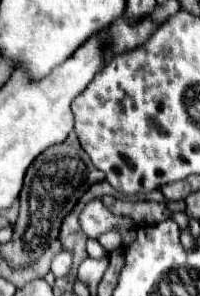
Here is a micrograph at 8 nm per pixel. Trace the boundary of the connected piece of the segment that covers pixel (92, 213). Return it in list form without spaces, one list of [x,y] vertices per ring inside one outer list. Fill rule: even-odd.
[[[99,198],[91,200],[83,208],[83,212],[79,216],[79,224],[89,238],[99,238],[101,234],[105,234],[111,228],[121,230],[123,246],[127,246],[127,242],[131,242],[131,238],[135,238],[135,222],[131,222],[127,216],[113,216]]]

